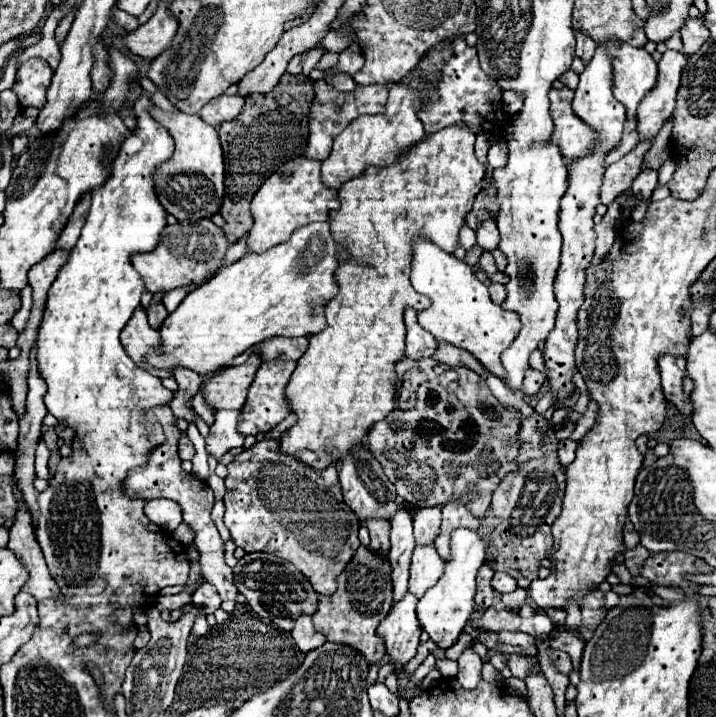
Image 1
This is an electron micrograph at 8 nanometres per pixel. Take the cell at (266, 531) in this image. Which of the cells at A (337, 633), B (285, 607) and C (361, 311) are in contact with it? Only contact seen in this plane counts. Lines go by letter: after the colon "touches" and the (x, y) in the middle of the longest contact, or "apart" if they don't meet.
A: touches (340, 574)
B: touches (300, 571)
C: touches (301, 461)

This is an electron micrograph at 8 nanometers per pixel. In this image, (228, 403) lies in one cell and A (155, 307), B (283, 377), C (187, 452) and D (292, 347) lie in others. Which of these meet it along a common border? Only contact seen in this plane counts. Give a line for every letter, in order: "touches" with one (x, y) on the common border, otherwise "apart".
A: apart
B: touches (250, 386)
C: apart
D: touches (247, 359)

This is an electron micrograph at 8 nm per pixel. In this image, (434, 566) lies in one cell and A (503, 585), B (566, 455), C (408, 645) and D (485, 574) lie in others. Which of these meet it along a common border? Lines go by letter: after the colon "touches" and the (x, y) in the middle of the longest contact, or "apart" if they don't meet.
A: apart
B: apart
C: touches (413, 595)
D: apart

